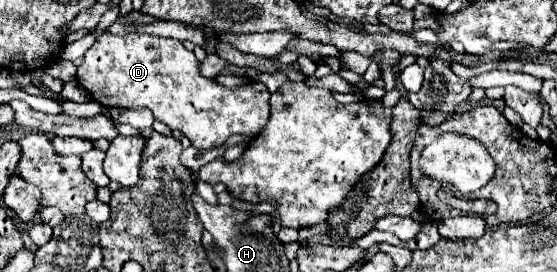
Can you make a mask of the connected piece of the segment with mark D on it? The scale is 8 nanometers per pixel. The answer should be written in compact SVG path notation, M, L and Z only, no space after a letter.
M102 33L78 65L76 81L94 101L108 109L150 109L154 119L182 131L196 149L218 147L234 133L256 135L270 117L270 93L264 83L256 81L242 87L242 91L222 87L216 79L204 77L196 55L170 37Z

